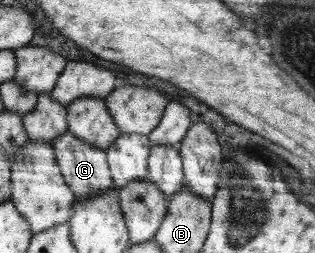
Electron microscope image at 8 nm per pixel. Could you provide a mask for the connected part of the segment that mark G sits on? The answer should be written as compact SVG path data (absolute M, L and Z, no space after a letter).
M68 130L52 142L52 148L56 152L56 160L63 180L73 190L76 200L94 198L115 190L115 183L109 170L108 154L103 150L82 143L78 136L70 134Z

